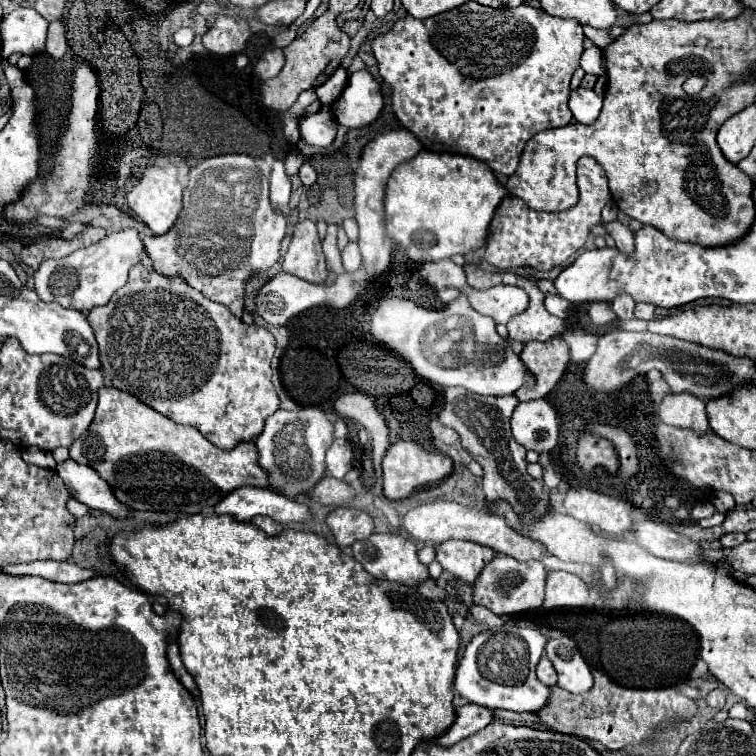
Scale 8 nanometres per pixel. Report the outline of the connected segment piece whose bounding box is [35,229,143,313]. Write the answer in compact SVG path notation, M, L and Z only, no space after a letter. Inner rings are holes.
M135 229L109 233L103 241L79 249L69 257L43 261L43 265L35 271L35 291L47 303L59 303L63 307L89 313L97 305L107 305L111 295L125 285L127 273L139 263L141 253L143 245Z

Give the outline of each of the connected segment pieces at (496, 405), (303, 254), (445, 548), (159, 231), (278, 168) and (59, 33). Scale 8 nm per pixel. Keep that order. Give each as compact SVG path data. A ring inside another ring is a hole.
M447 387L445 389L445 409L439 415L439 421L443 425L455 429L461 437L463 449L485 469L483 477L483 493L485 501L507 501L513 511L519 515L525 525L531 525L547 515L547 509L551 509L551 497L545 489L545 485L537 479L533 479L527 473L527 459L525 449L511 437L509 419L517 405L515 395L507 397L481 397L475 393L469 393L459 387Z
M305 219L295 225L291 245L283 259L283 271L297 275L309 283L325 283L329 269L325 255L321 251L321 241L317 237L315 223Z
M443 541L435 545L435 561L449 571L451 575L463 579L465 583L473 585L475 577L481 573L483 565L495 557L493 549L483 545L475 545L471 541Z
M169 163L167 167L149 167L141 181L127 193L127 203L133 209L133 213L153 231L153 235L163 235L167 233L181 211L181 197L183 197L183 187L177 179L177 167Z
M283 161L273 163L269 183L271 183L271 203L275 209L281 209L283 205L289 203L289 193L291 193L291 181L289 181Z
M61 21L49 23L49 31L47 31L47 41L45 41L45 51L47 55L51 55L53 59L61 59L67 51L66 31Z

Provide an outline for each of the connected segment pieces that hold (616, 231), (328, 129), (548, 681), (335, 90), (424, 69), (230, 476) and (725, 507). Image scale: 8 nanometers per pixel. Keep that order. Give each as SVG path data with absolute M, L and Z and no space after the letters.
M611 221L611 223L603 223L605 231L615 239L615 245L621 253L631 253L631 249L635 249L633 245L633 233L629 227L625 227L621 221Z
M323 107L315 115L303 117L299 123L299 129L301 129L301 137L315 147L329 147L337 135L335 119L329 107Z
M545 655L541 657L541 661L537 665L537 677L539 677L539 681L543 681L545 685L551 685L551 687L557 683L557 671Z
M339 67L323 85L319 85L317 97L323 105L331 105L335 101L335 97L339 97L339 93L343 91L343 85L347 83L347 71L343 67Z
M469 1L463 3L461 7L455 7L449 13L441 13L429 19L415 19L411 15L407 15L405 19L399 19L391 31L379 35L373 43L373 55L377 59L379 65L379 75L383 77L385 83L391 85L391 107L395 117L399 119L399 123L409 129L421 143L425 149L429 151L449 151L449 153L461 153L461 155L475 155L477 159L485 161L495 173L499 175L513 175L517 165L519 165L519 157L521 151L525 147L525 143L539 131L545 129L553 129L553 127L565 127L567 123L571 123L571 111L567 109L567 91L569 83L571 83L571 75L573 71L579 67L579 57L583 53L583 29L579 23L571 21L571 19L559 19L559 17L551 17L547 15L543 9L535 9L529 5L519 5L515 11L503 11L503 9L493 9L493 7L483 7L477 1Z
M115 387L99 389L95 419L69 451L73 461L95 469L125 505L173 517L211 509L239 485L269 487L267 473L257 465L259 455L253 443L239 443L231 451L221 451L195 427L177 425Z
M717 491L715 497L711 499L711 503L715 503L715 509L721 511L721 513L729 513L729 511L735 509L735 499L727 491Z

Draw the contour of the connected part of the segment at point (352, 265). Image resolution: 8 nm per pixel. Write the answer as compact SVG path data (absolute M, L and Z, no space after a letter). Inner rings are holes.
M349 243L349 245L343 249L341 259L343 259L345 271L357 271L357 269L359 269L359 245L357 245L357 243Z

